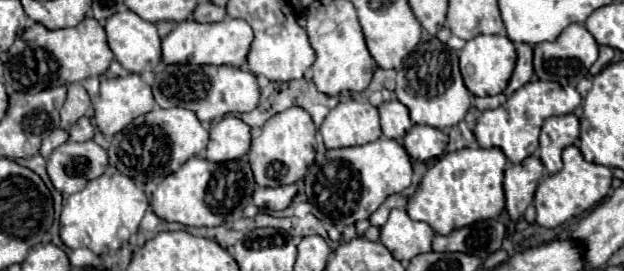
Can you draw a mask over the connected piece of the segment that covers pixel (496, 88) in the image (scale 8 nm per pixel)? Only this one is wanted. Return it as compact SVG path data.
M476 36L466 42L466 46L460 50L460 72L464 78L466 88L474 96L496 96L502 94L508 86L508 80L512 76L516 64L516 50L514 44L506 36Z

